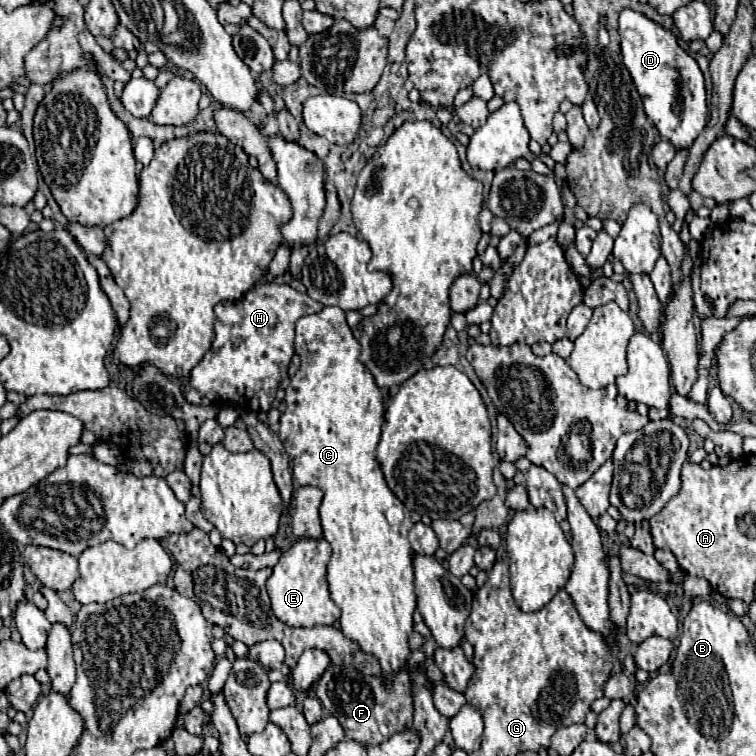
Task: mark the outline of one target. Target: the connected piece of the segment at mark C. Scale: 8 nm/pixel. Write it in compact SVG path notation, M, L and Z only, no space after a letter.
M326 306L322 312L312 314L312 316L302 316L296 322L296 354L300 356L300 368L298 372L292 376L290 386L286 388L286 410L280 418L280 426L278 426L278 436L284 444L284 450L288 454L288 458L292 460L292 472L294 478L300 484L310 484L316 486L324 492L324 500L320 504L320 520L322 520L322 530L324 530L324 538L330 542L332 546L332 558L328 562L328 586L330 586L330 596L332 600L340 606L342 616L340 616L340 630L344 632L344 636L348 636L350 640L354 640L364 652L376 656L380 660L380 666L384 670L384 680L390 680L408 660L410 650L408 650L408 636L412 632L412 612L416 608L416 594L414 594L414 566L412 566L412 548L408 542L408 530L412 528L412 522L408 520L408 512L406 506L390 492L390 488L386 486L384 474L380 470L380 464L376 460L376 444L380 440L380 426L384 422L384 400L382 400L382 390L378 388L378 384L374 384L374 376L370 376L370 370L358 360L360 356L360 344L354 338L350 326L346 324L346 316L338 306Z

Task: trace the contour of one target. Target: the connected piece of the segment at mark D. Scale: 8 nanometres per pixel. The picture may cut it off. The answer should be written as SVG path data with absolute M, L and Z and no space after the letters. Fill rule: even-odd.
M624 8L618 16L618 34L622 64L634 80L646 116L654 122L660 136L668 138L676 148L690 148L708 120L704 76L696 60L680 48L676 36L668 28L630 8Z

